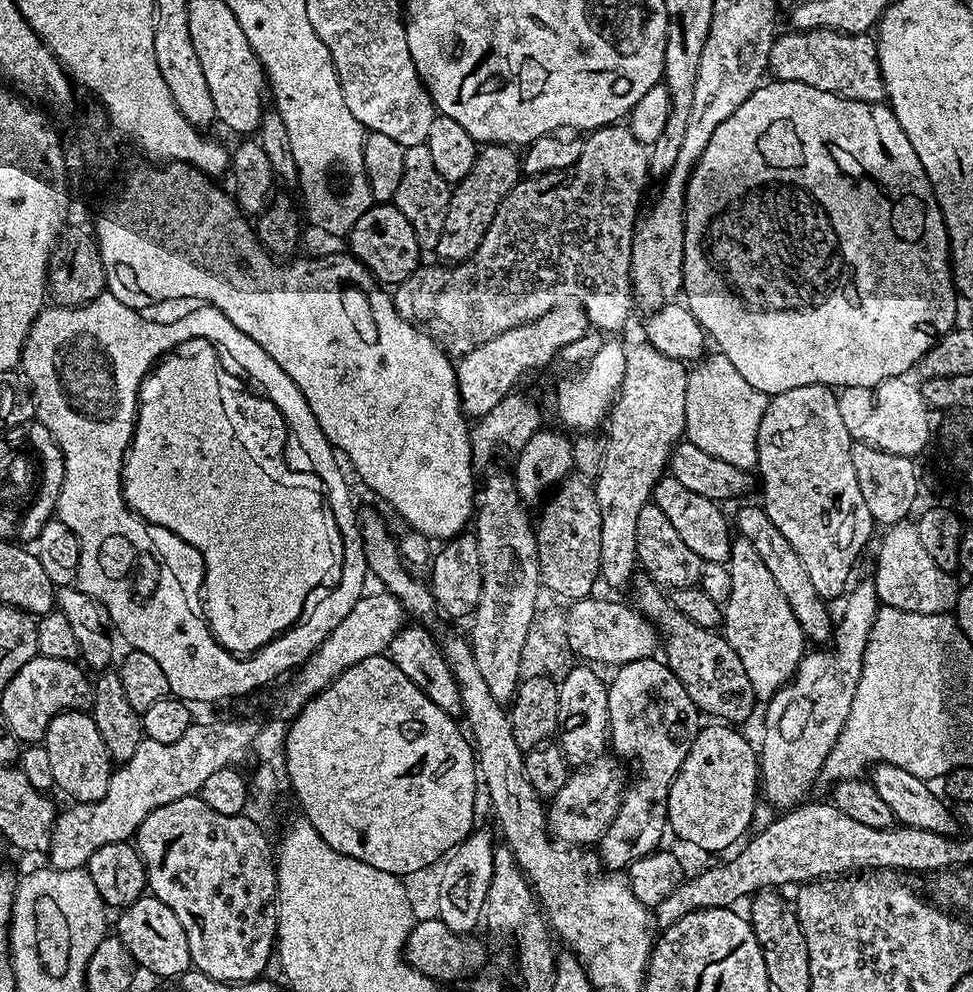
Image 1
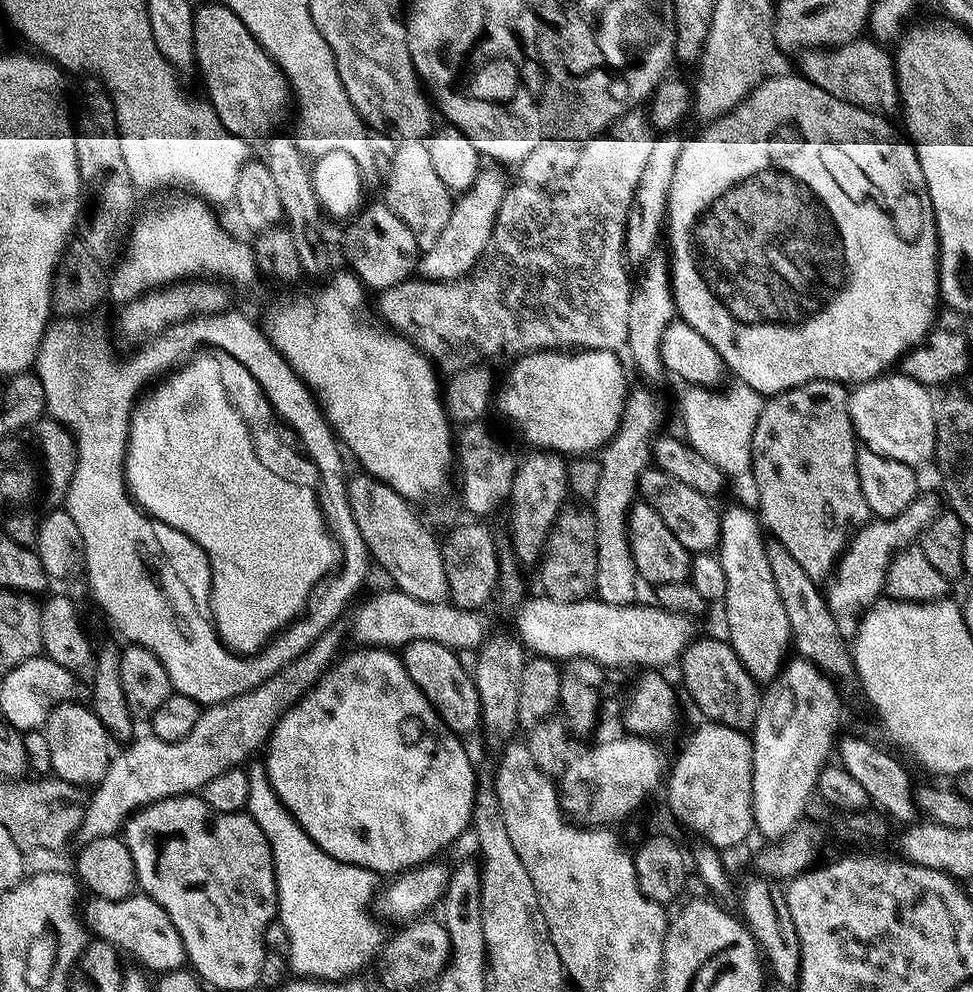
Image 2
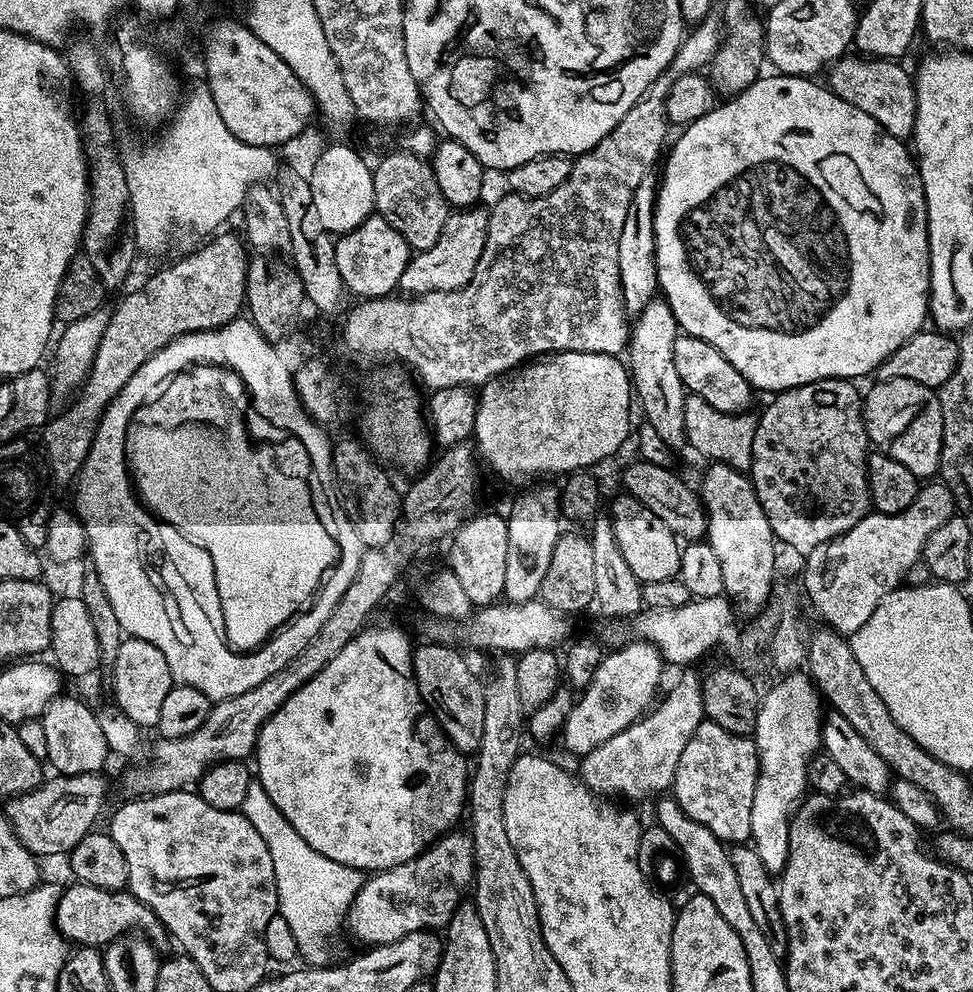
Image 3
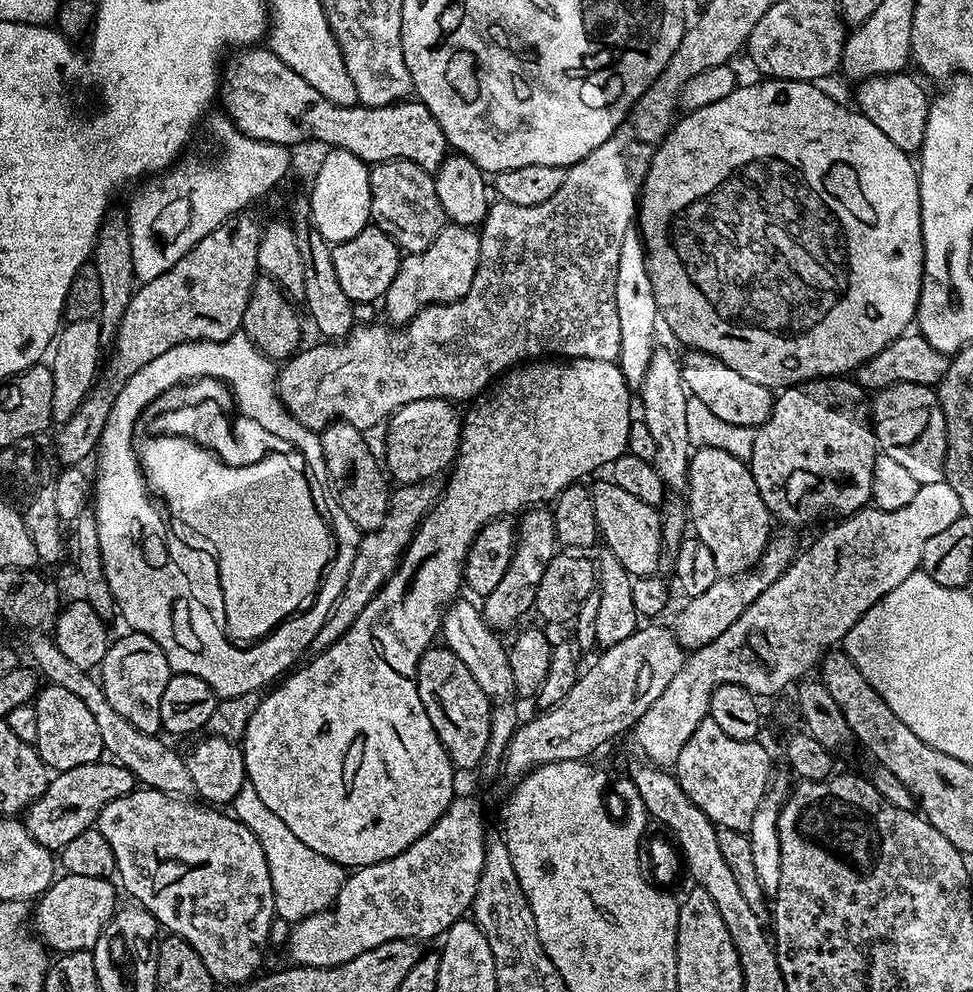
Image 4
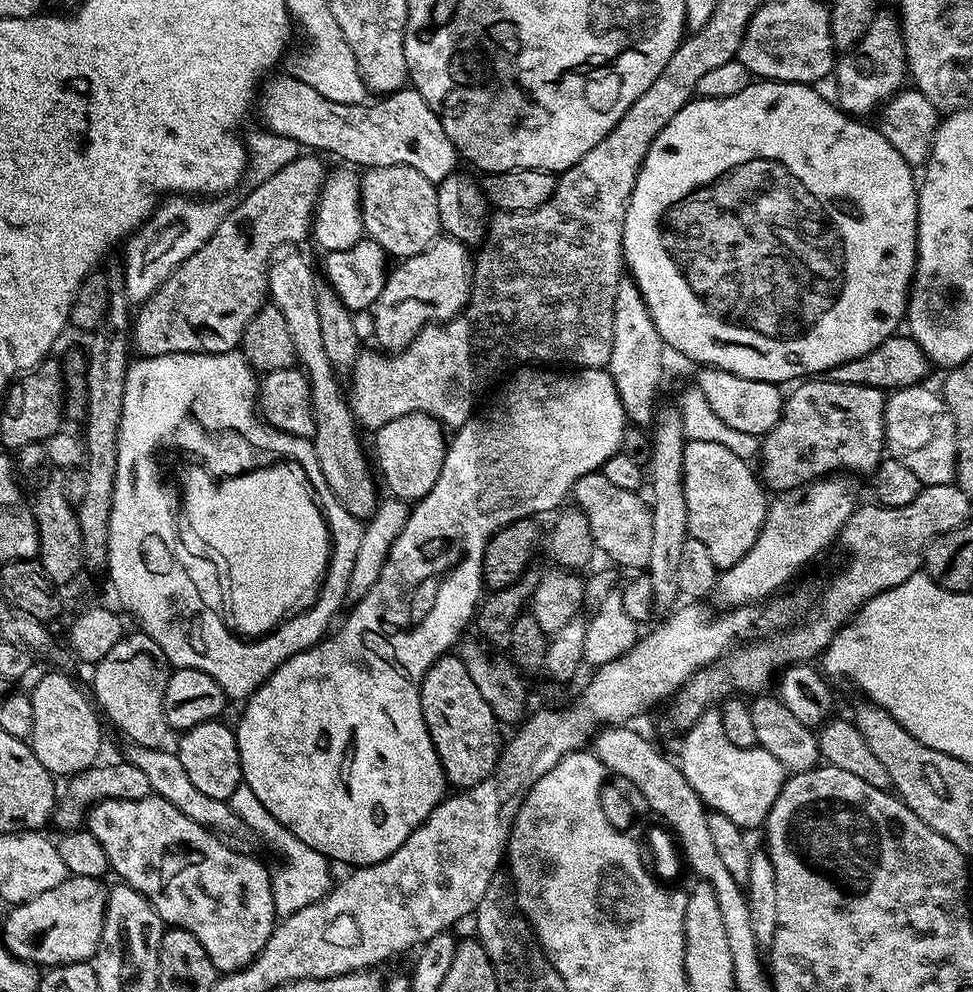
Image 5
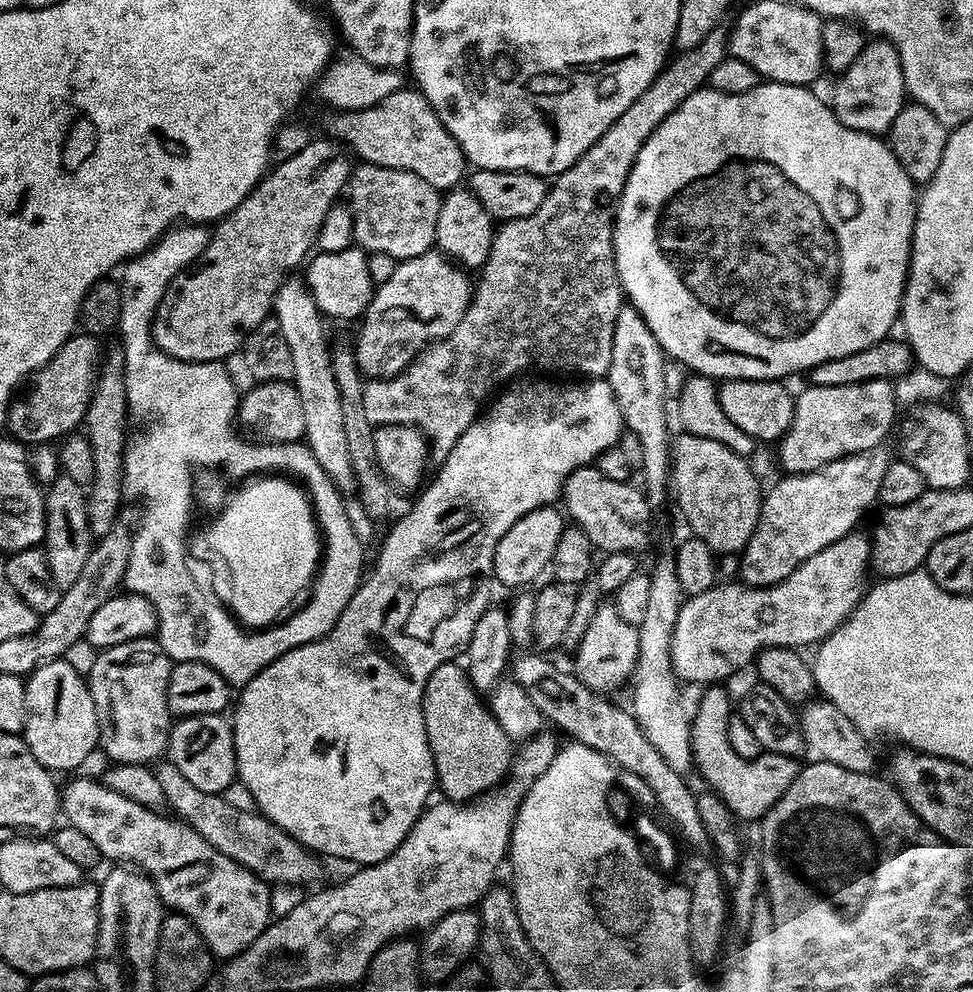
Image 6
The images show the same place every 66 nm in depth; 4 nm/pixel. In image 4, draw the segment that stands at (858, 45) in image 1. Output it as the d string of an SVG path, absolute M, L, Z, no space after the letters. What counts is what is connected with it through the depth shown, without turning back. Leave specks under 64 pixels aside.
M902 71L859 81L855 85L855 107L866 118L870 118L870 122L874 122L874 126L878 126L878 130L882 130L882 134L886 134L886 138L898 146L898 150L916 154L926 138L930 95L914 77L908 75L907 71Z

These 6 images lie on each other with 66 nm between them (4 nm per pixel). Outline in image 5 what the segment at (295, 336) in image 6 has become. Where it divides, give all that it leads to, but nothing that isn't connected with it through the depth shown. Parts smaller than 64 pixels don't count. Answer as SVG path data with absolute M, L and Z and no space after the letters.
M295 243L281 244L276 252L272 255L271 260L268 261L268 290L267 295L270 297L271 303L275 304L278 310L282 310L282 318L286 318L286 327L290 330L290 338L294 342L294 350L296 351L296 358L299 367L302 369L305 376L308 378L308 385L312 391L312 413L314 414L314 422L316 423L316 432L310 438L314 450L318 454L318 466L322 470L322 478L326 478L326 486L330 486L330 494L334 494L334 498L338 501L351 516L355 516L357 520L364 522L367 521L368 517L373 516L376 512L376 505L378 503L378 495L376 496L376 484L378 488L378 480L374 475L373 465L370 463L370 458L364 454L364 448L360 445L360 438L356 434L358 433L358 425L356 423L356 418L352 414L352 409L348 406L348 401L345 398L343 389L340 390L341 381L338 379L336 372L330 366L330 358L326 358L326 349L322 347L322 330L318 327L318 304L316 302L316 286L317 281L312 278L312 268L310 265L304 261L304 256L299 252L297 245Z

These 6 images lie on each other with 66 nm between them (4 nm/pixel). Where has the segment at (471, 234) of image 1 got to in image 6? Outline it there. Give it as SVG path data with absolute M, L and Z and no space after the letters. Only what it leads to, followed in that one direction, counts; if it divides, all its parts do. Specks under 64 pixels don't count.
M429 250L409 260L399 261L396 269L384 280L384 285L377 287L372 293L372 300L364 311L362 325L364 329L360 337L354 340L356 361L365 377L387 380L404 371L421 352L430 344L435 344L444 336L449 336L462 322L462 314L466 314L468 301L472 299L473 285L468 284L465 269L457 266L449 257L439 250Z

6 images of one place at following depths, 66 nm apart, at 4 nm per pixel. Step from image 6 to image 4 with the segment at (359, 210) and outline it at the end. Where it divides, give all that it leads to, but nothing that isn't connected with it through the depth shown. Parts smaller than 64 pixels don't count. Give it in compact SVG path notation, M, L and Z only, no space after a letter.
M387 160L381 164L371 165L369 174L371 223L384 231L391 240L405 253L421 252L438 238L444 229L446 217L442 202L438 202L438 190L434 190L433 173L422 170L409 160Z

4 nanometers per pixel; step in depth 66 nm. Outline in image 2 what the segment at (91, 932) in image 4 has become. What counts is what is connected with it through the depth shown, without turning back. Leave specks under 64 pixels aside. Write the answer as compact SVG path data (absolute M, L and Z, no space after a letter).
M133 894L121 900L107 900L98 896L89 901L86 920L91 931L93 928L99 939L110 942L121 953L129 952L130 955L141 960L138 962L149 973L163 974L185 967L188 955L186 946L182 942L182 934L178 934L178 926L170 922L170 914L166 914L166 910L162 910L162 906L154 902L154 898Z

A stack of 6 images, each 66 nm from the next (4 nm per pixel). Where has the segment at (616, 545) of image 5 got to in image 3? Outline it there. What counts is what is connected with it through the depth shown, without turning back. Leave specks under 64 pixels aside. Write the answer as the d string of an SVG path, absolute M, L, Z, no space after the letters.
M619 495L612 500L610 519L618 550L622 550L622 558L626 558L626 566L630 566L634 578L638 578L641 585L677 579L680 574L681 541L672 533L670 526L666 526L658 514L646 510L638 498Z

